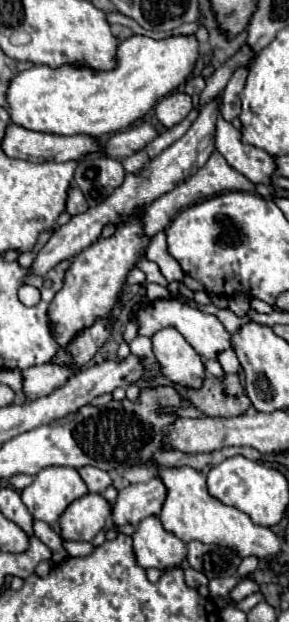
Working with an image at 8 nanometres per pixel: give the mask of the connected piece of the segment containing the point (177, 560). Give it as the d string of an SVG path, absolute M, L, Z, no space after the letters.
M157 516L145 518L133 534L133 548L139 566L147 568L177 568L187 556L187 546L175 534L163 530Z

